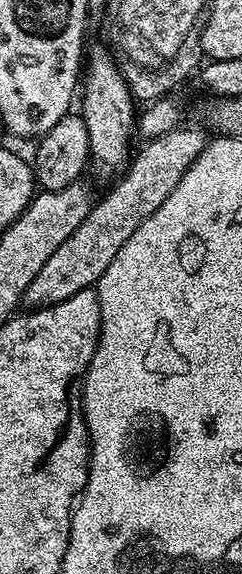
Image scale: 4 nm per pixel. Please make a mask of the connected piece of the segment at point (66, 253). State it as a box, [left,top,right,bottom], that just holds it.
[22,126,208,310]

